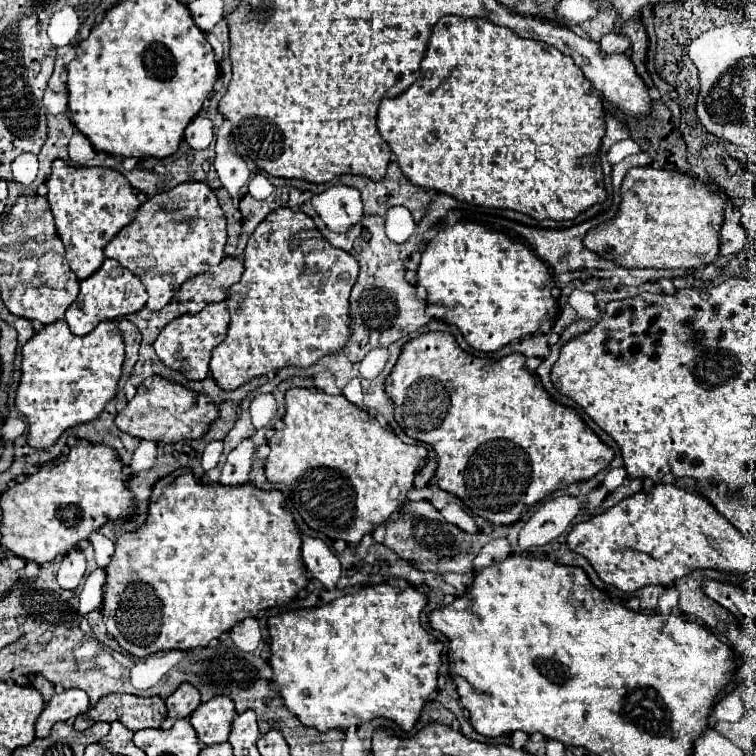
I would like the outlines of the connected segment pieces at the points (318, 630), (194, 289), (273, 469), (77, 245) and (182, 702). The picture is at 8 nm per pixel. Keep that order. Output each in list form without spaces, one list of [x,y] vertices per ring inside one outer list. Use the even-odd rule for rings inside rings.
[[[390,584],[366,586],[356,594],[340,596],[322,608],[294,610],[268,620],[272,666],[272,682],[284,698],[286,708],[310,728],[328,732],[334,728],[360,726],[374,718],[394,720],[404,732],[410,732],[420,712],[436,692],[442,644],[420,626],[420,612],[428,604],[428,596],[416,588],[394,588]]]
[[[226,256],[220,264],[212,266],[208,272],[184,282],[178,300],[186,306],[190,314],[204,310],[208,304],[224,302],[228,298],[230,286],[240,280],[242,272],[244,264],[238,258]]]
[[[292,388],[286,392],[286,416],[282,430],[276,430],[268,440],[270,456],[266,458],[268,482],[282,482],[290,488],[294,508],[300,512],[304,522],[330,540],[344,540],[346,544],[358,544],[362,536],[372,534],[380,524],[388,522],[394,512],[400,512],[402,504],[408,502],[408,490],[414,486],[416,474],[428,460],[424,446],[404,444],[394,432],[372,420],[370,414],[350,404],[342,394],[330,396],[316,388]],[[390,490],[398,490],[398,498],[390,496]]]
[[[64,160],[52,164],[52,174],[46,182],[48,202],[56,220],[56,232],[66,248],[66,260],[78,280],[92,276],[104,260],[106,244],[134,220],[140,208],[138,194],[130,182],[116,170],[108,168],[74,168]]]
[[[182,684],[172,696],[166,698],[166,706],[168,716],[162,722],[162,730],[170,730],[180,718],[188,718],[200,706],[200,692],[190,684]]]

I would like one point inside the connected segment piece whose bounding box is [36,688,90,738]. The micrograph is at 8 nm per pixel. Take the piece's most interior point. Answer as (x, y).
(71, 703)

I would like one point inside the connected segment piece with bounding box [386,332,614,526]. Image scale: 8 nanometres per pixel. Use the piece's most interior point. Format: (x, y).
(503, 444)

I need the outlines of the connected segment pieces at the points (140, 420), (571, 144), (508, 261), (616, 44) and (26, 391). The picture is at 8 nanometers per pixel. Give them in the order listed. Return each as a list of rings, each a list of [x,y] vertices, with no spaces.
[[[152,376],[146,378],[140,386],[136,396],[118,412],[116,426],[140,440],[152,440],[152,442],[166,442],[174,444],[180,440],[198,440],[202,438],[210,424],[220,416],[216,404],[210,396],[194,392],[174,380]]]
[[[446,16],[440,18],[438,24],[432,30],[426,56],[422,60],[422,74],[420,78],[398,98],[384,98],[378,108],[378,132],[388,142],[392,152],[396,154],[398,166],[404,172],[404,176],[426,190],[436,190],[440,194],[448,194],[460,202],[468,202],[474,206],[486,206],[486,208],[508,208],[514,212],[528,214],[536,220],[574,220],[580,212],[586,208],[604,202],[604,174],[598,158],[600,142],[606,132],[604,122],[604,108],[602,108],[602,94],[584,78],[580,68],[572,62],[570,56],[562,54],[560,50],[540,44],[536,40],[522,40],[508,28],[496,26],[492,22],[486,22],[482,18],[458,18],[458,16]]]
[[[462,220],[454,226],[444,226],[424,244],[418,266],[418,286],[426,288],[430,304],[446,308],[446,322],[454,324],[468,346],[480,352],[496,352],[512,340],[538,332],[544,320],[554,320],[558,316],[558,302],[552,296],[554,280],[548,266],[522,242],[512,241],[478,222]]]
[[[610,32],[600,40],[600,46],[606,54],[618,54],[618,52],[626,52],[630,48],[630,38],[620,34],[620,32]]]
[[[66,322],[36,332],[22,348],[22,380],[16,392],[16,408],[28,420],[28,444],[48,450],[64,430],[96,420],[118,394],[122,362],[124,340],[116,322],[98,324],[88,336],[72,334]]]

